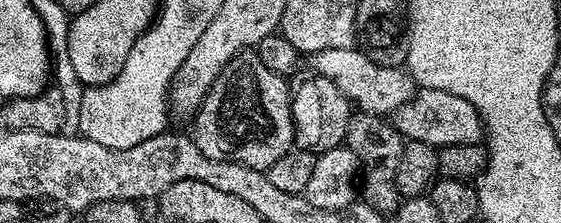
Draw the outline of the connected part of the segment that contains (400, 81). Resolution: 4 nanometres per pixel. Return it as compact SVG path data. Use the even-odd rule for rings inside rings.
M357 47L319 51L312 54L311 61L313 61L312 72L318 77L331 79L335 83L335 87L339 87L339 91L343 91L343 95L349 101L350 106L356 107L360 112L370 113L376 117L385 117L396 113L399 107L403 107L413 98L415 92L415 82L404 68L383 67L379 63L372 61L368 52L362 51Z

